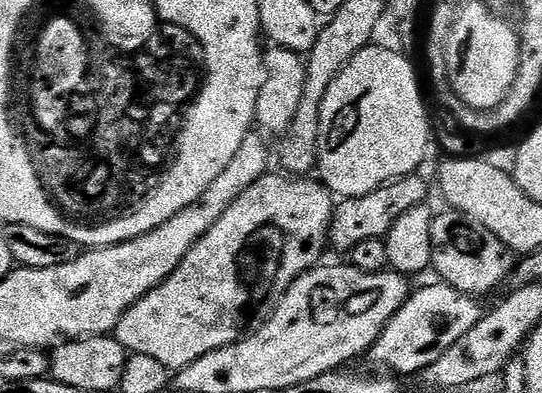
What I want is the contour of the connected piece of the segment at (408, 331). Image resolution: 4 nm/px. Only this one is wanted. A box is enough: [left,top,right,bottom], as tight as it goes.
[366,281,486,377]

